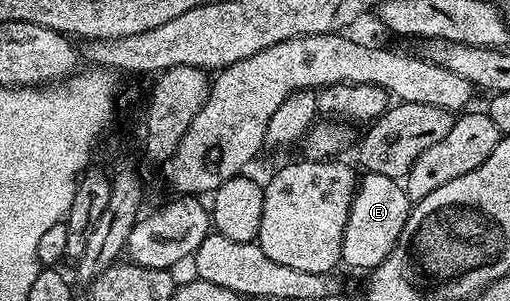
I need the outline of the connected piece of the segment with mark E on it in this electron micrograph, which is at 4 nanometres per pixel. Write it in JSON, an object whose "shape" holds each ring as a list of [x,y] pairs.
{"shape":[[[364,173],[355,187],[355,199],[349,208],[349,220],[345,224],[341,244],[341,262],[345,267],[370,272],[393,252],[393,244],[405,228],[405,220],[411,214],[412,203],[407,199],[406,189],[396,179]]]}

